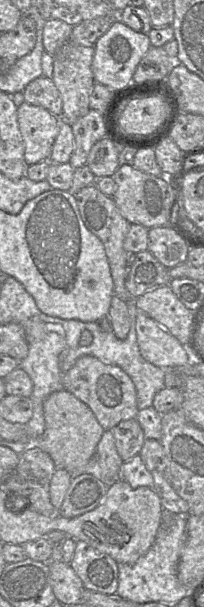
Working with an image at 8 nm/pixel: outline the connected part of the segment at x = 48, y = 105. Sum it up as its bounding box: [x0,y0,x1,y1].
[22,77,62,118]

